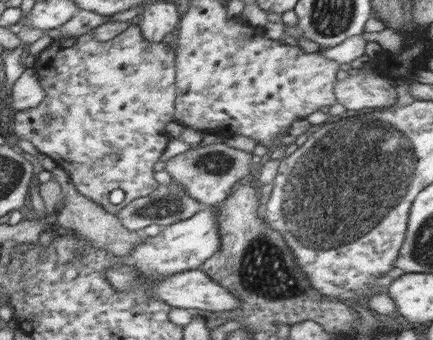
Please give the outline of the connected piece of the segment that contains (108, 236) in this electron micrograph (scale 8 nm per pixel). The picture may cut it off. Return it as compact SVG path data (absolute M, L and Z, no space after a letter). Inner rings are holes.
M57 166L51 170L52 178L62 187L62 192L66 195L64 203L61 205L60 211L57 213L59 225L62 228L68 228L87 240L91 240L97 248L104 248L108 252L116 256L129 256L135 248L145 239L142 233L130 231L129 227L122 222L117 215L112 214L108 210L104 210L97 202L78 193L76 186L68 171Z

